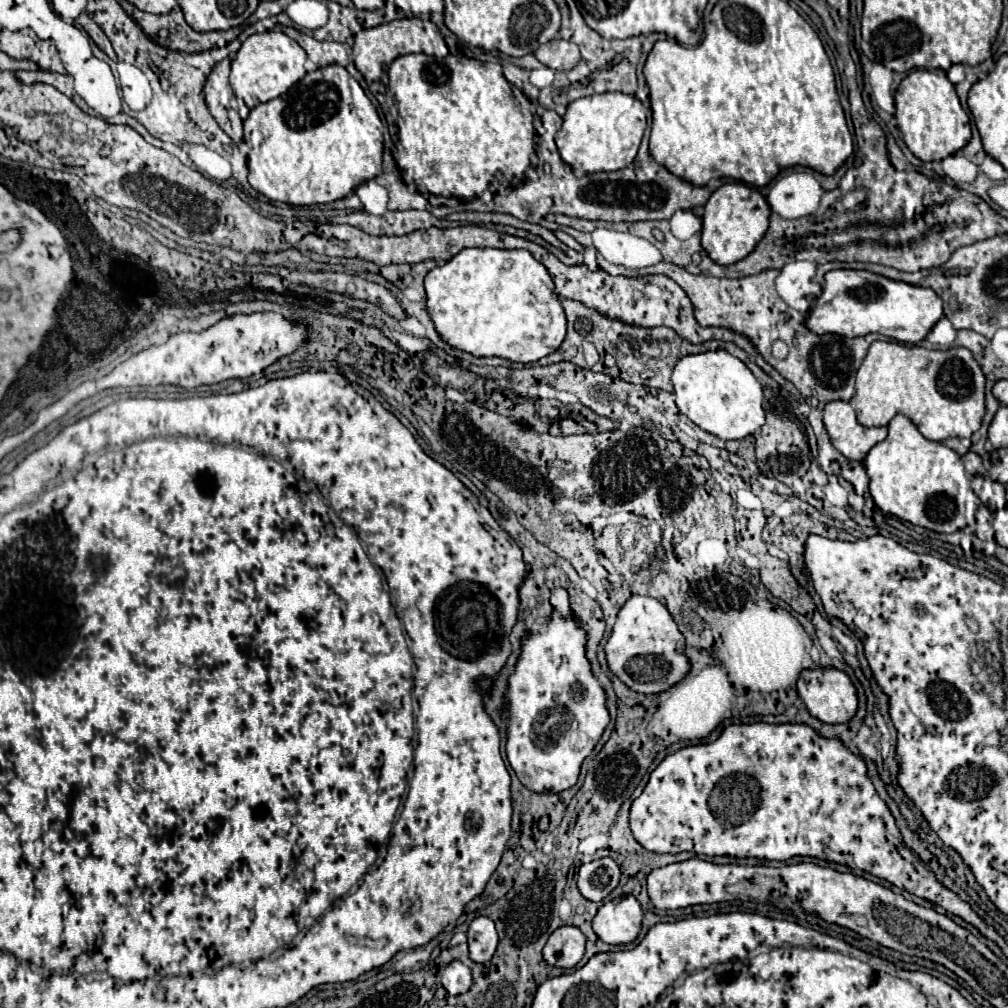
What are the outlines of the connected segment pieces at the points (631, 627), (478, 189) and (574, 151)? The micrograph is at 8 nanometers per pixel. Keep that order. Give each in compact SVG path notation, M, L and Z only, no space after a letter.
M632 596L618 612L612 636L606 642L608 666L636 692L660 694L678 684L690 672L686 640L664 604L650 596Z
M404 54L390 64L388 76L399 113L396 164L406 184L412 182L420 194L474 198L486 190L498 192L498 188L508 188L524 180L530 154L534 152L534 116L530 112L530 100L522 91L521 96L516 96L519 91L504 80L500 64L474 58L460 62L456 56L434 58L426 54Z
M604 92L574 100L568 106L564 114L564 124L556 134L556 146L562 160L572 166L576 176L612 172L632 164L644 130L646 108L636 96L624 92Z

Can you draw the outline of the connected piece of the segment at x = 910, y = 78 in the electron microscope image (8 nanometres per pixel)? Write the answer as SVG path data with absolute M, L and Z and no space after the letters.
M914 70L910 72L898 86L894 94L896 104L896 122L898 128L904 134L904 142L908 150L920 158L922 162L932 160L944 160L946 156L956 154L962 150L970 138L970 118L960 106L958 94L954 90L954 84L946 78L946 72L932 72L932 70Z

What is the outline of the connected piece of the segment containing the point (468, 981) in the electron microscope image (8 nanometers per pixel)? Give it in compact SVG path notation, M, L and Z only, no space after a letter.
M454 960L444 966L440 980L442 980L442 986L448 990L448 994L460 996L468 992L472 986L472 972L466 964L462 964L460 960Z

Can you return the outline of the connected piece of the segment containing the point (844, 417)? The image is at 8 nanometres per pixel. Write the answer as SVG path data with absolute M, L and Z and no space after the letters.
M832 400L824 408L824 426L832 444L850 460L864 460L870 448L888 434L886 426L866 428L856 420L856 412L848 402Z

